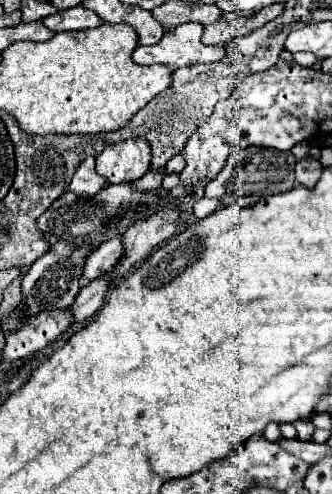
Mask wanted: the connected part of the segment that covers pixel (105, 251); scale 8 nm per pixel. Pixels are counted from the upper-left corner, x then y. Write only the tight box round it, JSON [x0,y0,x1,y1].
[83,237,123,281]

